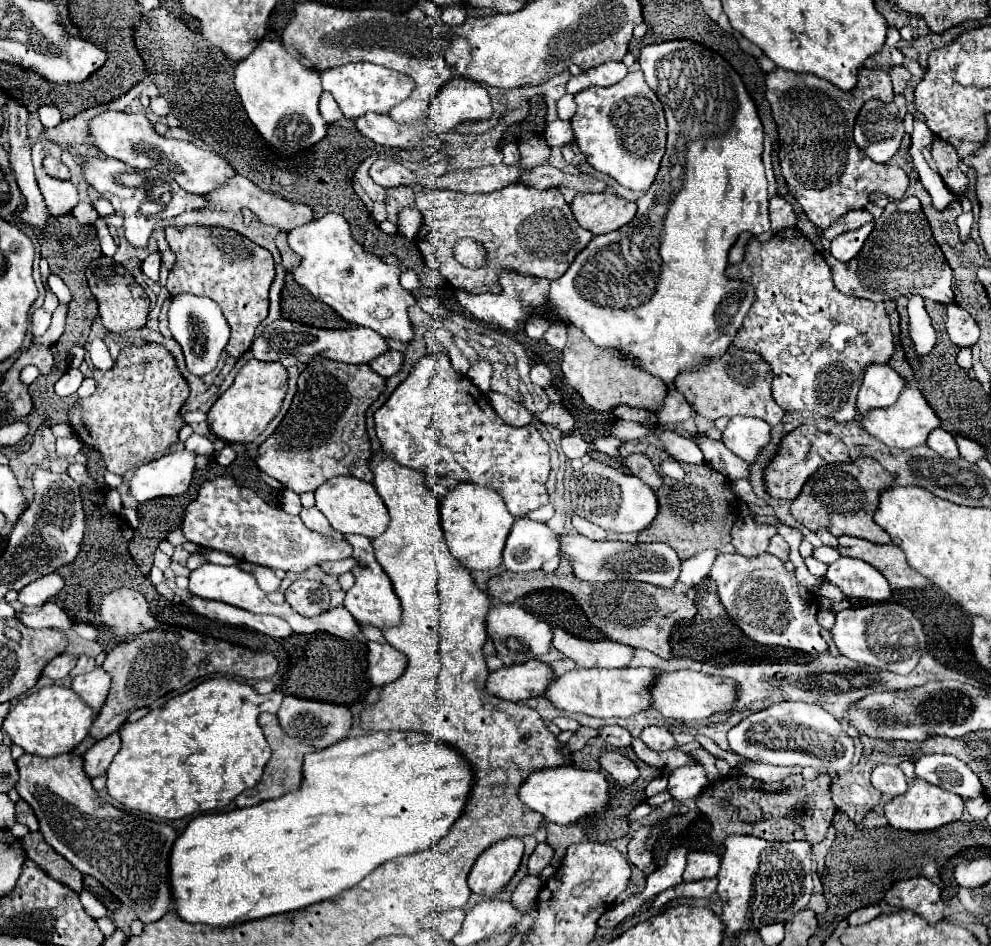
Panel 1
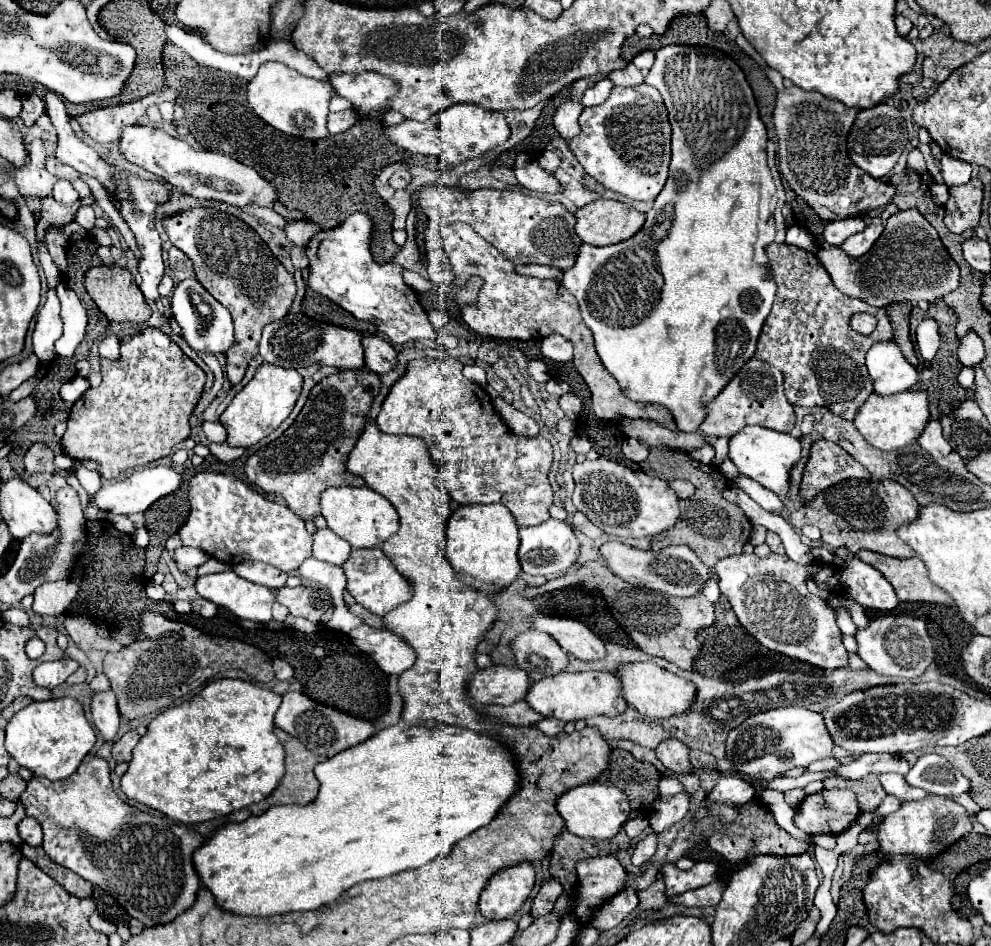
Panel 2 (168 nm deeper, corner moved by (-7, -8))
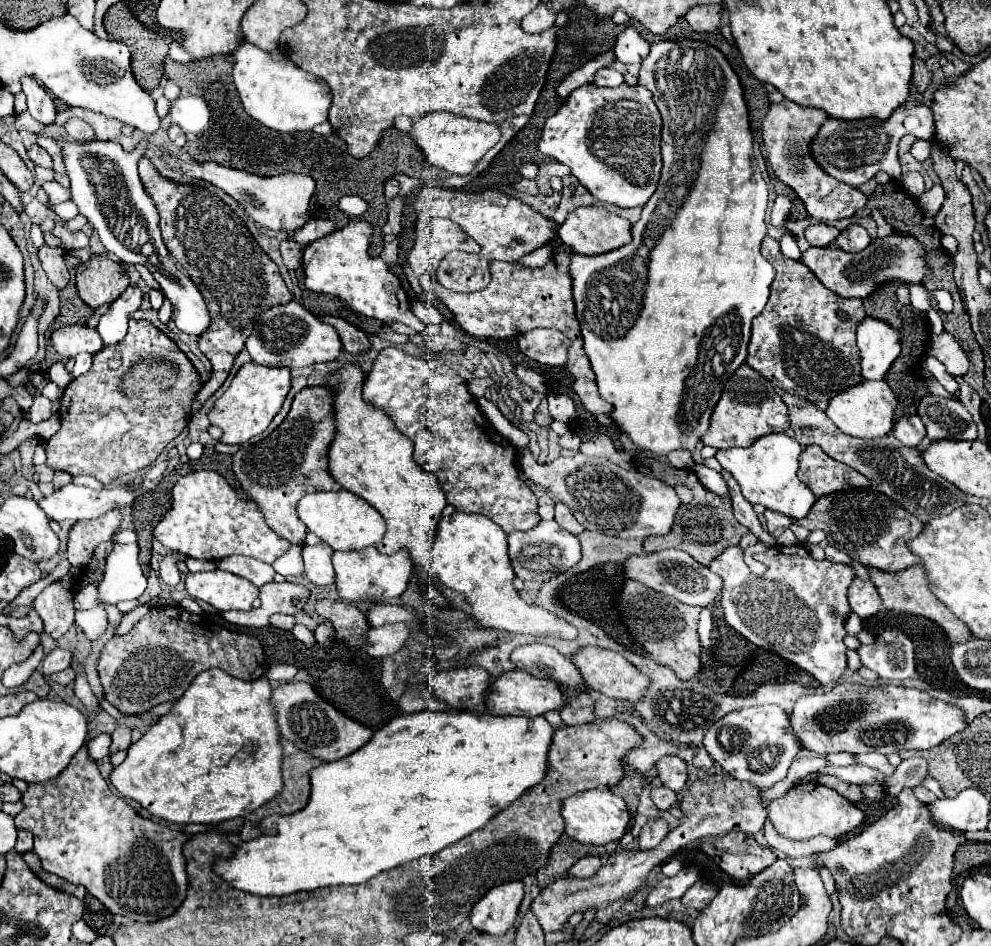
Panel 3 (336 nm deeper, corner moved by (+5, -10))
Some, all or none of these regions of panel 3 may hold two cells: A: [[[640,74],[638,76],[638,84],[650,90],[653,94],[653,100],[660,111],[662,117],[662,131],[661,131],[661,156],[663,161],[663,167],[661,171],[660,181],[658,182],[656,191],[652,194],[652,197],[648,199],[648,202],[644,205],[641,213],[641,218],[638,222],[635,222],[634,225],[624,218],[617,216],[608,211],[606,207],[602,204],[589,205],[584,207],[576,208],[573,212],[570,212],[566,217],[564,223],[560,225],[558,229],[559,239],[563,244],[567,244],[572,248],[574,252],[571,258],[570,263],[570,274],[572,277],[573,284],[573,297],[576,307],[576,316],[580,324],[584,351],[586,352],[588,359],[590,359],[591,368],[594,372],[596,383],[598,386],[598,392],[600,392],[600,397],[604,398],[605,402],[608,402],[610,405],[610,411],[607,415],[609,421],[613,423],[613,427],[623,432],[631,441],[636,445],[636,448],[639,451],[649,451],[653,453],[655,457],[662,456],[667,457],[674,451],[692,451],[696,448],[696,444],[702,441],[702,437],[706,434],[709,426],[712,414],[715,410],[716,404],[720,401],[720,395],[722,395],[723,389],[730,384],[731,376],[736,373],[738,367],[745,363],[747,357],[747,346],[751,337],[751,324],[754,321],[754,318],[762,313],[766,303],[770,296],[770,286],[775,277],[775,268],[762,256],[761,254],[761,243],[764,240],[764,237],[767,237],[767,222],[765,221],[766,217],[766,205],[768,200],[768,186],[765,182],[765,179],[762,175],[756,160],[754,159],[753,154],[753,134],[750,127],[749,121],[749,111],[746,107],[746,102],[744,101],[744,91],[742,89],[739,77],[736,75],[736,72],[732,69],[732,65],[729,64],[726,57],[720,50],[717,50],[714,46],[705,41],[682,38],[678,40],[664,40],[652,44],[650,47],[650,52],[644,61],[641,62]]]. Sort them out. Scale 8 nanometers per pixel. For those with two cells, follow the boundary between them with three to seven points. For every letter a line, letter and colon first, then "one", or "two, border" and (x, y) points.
A: two, border (633, 225), (631, 227), (632, 239), (626, 245), (598, 255), (574, 253)

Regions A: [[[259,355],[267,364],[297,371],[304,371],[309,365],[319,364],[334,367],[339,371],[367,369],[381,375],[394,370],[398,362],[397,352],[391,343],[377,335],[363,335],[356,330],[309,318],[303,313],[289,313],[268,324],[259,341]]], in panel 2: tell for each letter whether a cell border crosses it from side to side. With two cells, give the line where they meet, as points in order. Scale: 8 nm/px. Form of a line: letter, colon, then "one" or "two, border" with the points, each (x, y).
A: two, border (363, 335), (361, 342), (365, 368)

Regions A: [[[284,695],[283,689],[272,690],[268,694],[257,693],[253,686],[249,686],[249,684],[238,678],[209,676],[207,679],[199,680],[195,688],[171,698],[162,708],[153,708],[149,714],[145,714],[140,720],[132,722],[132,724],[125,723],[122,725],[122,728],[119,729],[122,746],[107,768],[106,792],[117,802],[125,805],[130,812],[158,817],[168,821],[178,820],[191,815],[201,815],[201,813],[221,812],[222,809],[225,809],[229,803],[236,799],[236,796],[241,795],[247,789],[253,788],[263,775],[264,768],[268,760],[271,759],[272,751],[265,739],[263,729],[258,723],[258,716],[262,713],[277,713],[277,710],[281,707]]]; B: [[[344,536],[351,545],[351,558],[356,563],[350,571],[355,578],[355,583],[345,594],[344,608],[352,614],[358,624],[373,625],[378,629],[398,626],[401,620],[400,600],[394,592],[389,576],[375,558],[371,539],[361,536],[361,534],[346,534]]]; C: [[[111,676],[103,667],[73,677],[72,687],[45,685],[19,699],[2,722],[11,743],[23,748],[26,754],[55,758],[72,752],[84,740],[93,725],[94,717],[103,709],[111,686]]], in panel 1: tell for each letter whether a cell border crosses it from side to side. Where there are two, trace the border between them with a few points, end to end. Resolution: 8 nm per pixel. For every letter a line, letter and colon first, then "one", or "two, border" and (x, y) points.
A: one
B: one
C: two, border (72, 687), (90, 708), (94, 716)

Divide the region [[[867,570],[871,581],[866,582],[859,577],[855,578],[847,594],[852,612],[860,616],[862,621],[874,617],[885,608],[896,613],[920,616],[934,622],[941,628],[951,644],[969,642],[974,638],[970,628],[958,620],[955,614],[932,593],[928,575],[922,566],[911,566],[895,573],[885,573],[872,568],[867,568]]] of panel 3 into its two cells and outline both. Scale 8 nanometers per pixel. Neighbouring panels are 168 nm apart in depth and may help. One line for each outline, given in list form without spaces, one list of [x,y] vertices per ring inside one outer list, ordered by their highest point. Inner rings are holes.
[[[911,566],[895,573],[885,573],[882,570],[872,568],[867,568],[867,570],[885,609],[896,613],[920,616],[934,622],[941,628],[951,644],[969,642],[974,638],[970,628],[964,622],[958,620],[955,614],[932,593],[928,575],[926,575],[922,566]]]
[[[859,577],[855,578],[855,582],[850,585],[847,597],[852,612],[860,616],[862,621],[874,617],[884,609],[874,584],[871,581],[861,580]]]

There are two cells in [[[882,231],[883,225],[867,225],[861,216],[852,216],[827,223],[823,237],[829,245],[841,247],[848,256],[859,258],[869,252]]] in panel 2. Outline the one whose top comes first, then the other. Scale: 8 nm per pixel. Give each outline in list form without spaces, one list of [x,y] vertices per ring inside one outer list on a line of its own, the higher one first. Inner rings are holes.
[[[852,216],[827,223],[823,231],[824,241],[829,245],[841,247],[847,238],[864,231],[866,225],[861,216]]]
[[[869,224],[866,229],[858,234],[853,234],[841,245],[841,250],[852,258],[859,258],[869,252],[872,245],[882,235],[883,225]]]

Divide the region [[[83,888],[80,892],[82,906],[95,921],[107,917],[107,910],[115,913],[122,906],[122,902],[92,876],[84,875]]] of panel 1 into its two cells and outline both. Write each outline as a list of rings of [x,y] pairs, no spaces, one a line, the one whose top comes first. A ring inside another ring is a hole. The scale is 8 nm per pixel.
[[[84,875],[83,888],[84,890],[91,892],[91,894],[93,894],[109,912],[115,913],[117,912],[117,909],[122,906],[122,902],[120,902],[106,886],[102,886],[100,882],[92,876]]]
[[[87,890],[80,892],[80,900],[85,912],[96,921],[99,918],[107,917],[107,908]]]

